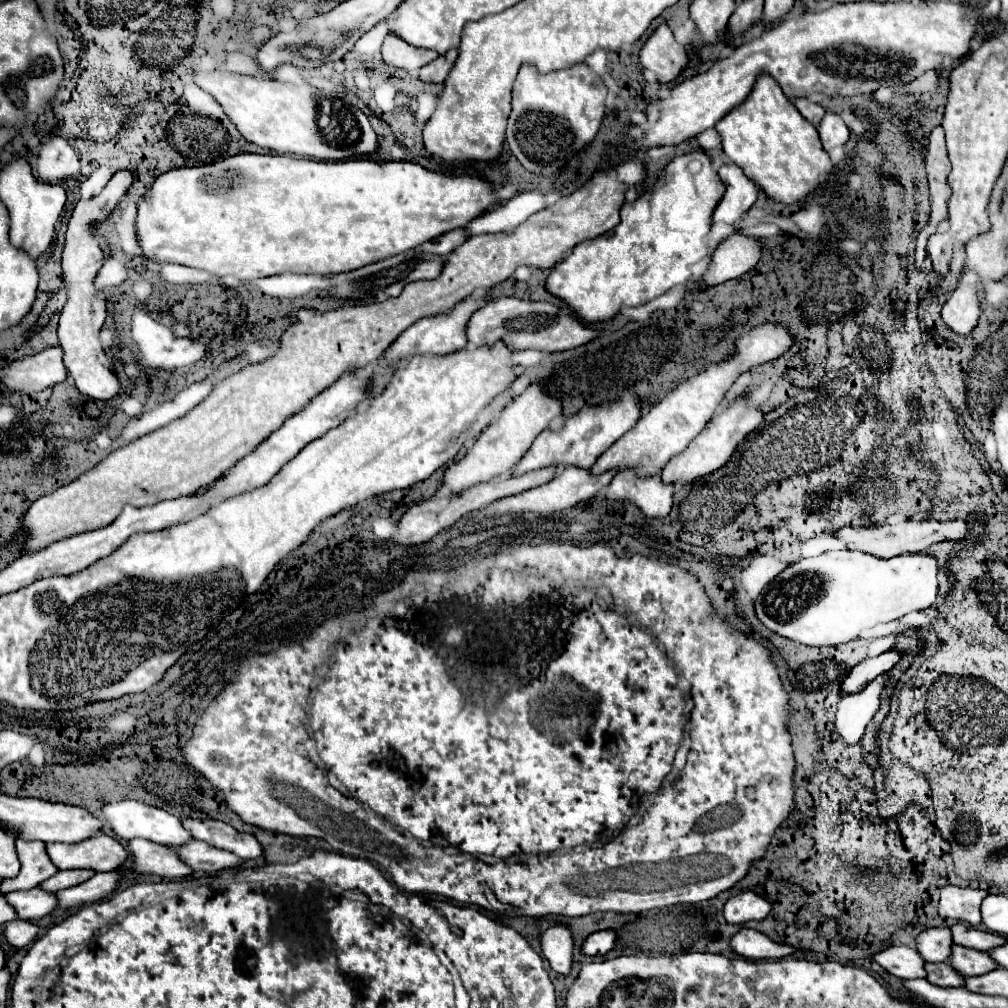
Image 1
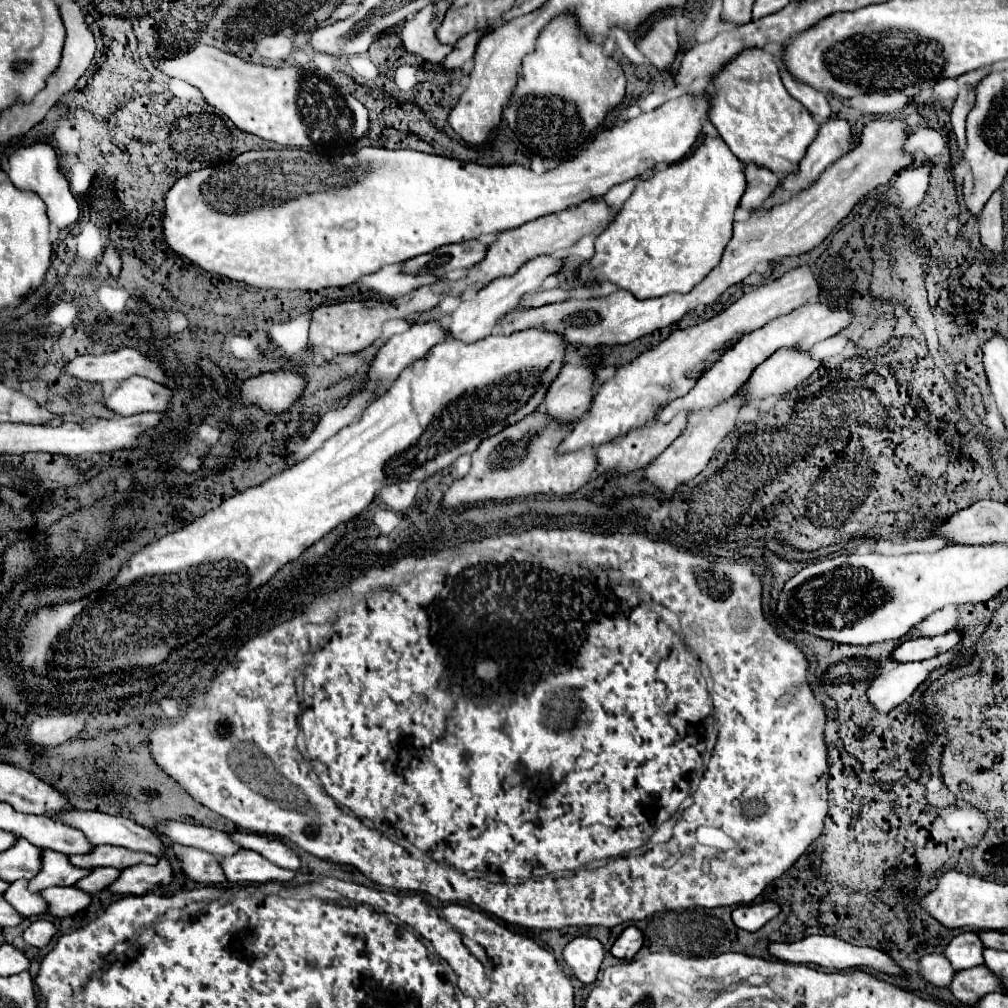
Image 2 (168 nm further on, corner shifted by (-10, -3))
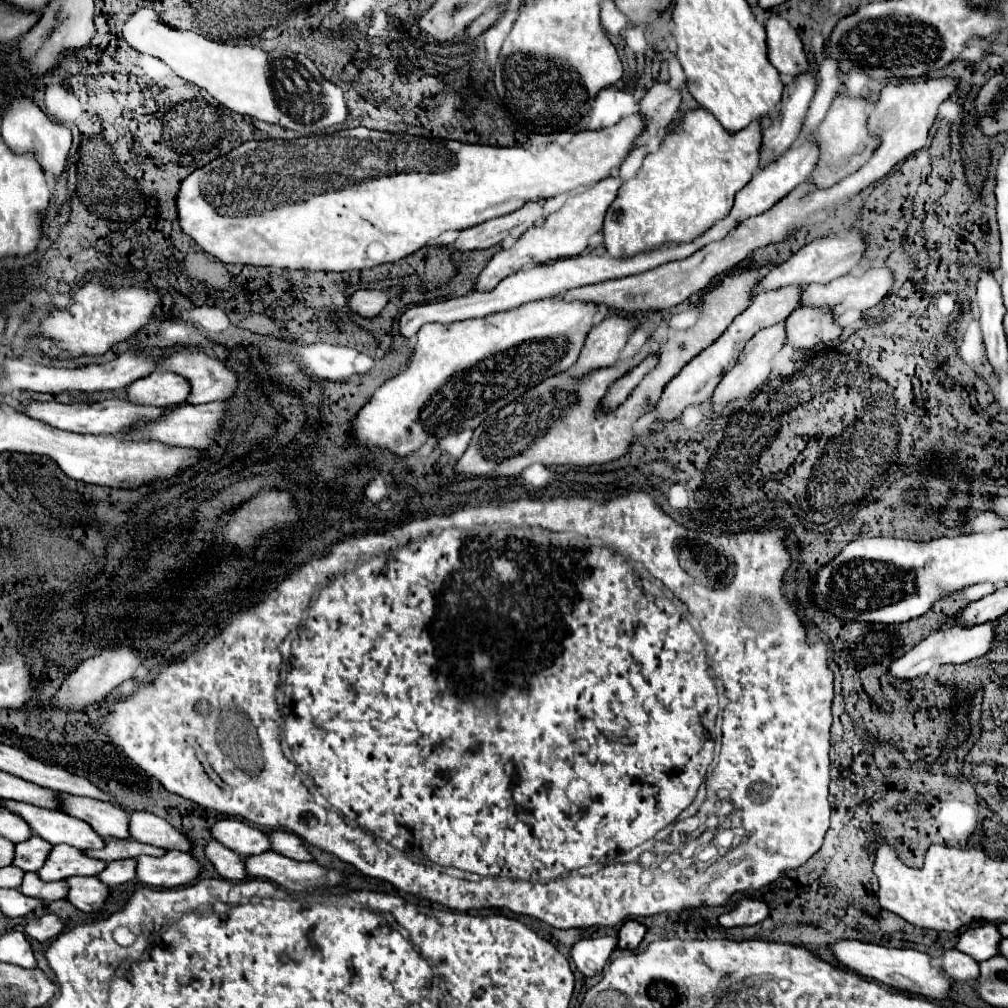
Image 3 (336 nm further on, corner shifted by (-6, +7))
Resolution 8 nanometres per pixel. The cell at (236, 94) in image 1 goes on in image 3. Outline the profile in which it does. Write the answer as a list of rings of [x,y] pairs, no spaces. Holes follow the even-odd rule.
[[[150,7],[134,11],[122,27],[122,37],[136,51],[148,53],[164,61],[176,75],[206,89],[224,107],[276,123],[306,135],[320,133],[346,119],[346,99],[342,89],[326,81],[316,65],[292,51],[264,51],[260,47],[228,45],[202,37],[194,31],[182,31],[160,21],[158,13]]]

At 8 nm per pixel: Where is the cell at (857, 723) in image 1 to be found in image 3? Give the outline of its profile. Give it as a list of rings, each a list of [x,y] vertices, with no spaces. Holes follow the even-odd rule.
[[[946,623],[942,625],[936,633],[928,635],[922,639],[912,651],[908,651],[904,657],[896,659],[890,667],[890,673],[900,677],[900,679],[914,679],[918,675],[926,675],[934,665],[944,665],[944,663],[968,663],[972,659],[984,657],[990,651],[996,649],[996,627],[998,623],[978,623],[972,627],[966,625],[956,625],[956,623]]]

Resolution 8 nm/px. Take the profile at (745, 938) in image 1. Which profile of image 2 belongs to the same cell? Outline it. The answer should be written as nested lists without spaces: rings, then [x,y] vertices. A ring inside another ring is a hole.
[[[812,935],[798,943],[770,943],[768,953],[786,963],[806,963],[806,965],[812,963],[812,965],[820,965],[820,967],[828,967],[828,969],[872,967],[872,969],[884,971],[888,975],[902,975],[902,969],[886,953],[882,953],[874,947],[856,947],[856,945],[850,945],[850,943],[846,943],[838,937],[830,937],[830,935]]]

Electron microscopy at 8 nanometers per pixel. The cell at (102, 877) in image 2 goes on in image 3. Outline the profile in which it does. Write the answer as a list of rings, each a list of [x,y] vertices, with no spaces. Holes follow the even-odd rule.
[[[122,859],[122,861],[112,861],[108,863],[108,867],[98,875],[102,879],[102,883],[106,883],[108,887],[116,887],[116,885],[124,885],[128,881],[136,879],[136,859]]]

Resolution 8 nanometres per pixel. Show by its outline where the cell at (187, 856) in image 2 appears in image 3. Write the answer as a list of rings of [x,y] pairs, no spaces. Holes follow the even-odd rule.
[[[212,841],[206,847],[206,857],[212,861],[212,865],[216,867],[216,871],[220,873],[220,877],[230,879],[230,881],[240,881],[246,879],[246,865],[242,865],[242,857],[238,853],[234,853],[232,849],[226,849],[222,843]]]

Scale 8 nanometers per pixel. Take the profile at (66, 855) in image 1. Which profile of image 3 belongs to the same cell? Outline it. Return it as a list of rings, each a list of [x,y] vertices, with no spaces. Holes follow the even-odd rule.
[[[106,839],[106,847],[98,851],[86,851],[88,857],[102,859],[102,861],[118,861],[118,859],[128,859],[128,857],[140,857],[140,855],[152,855],[152,857],[162,857],[166,849],[152,847],[146,843],[130,841],[130,839]]]

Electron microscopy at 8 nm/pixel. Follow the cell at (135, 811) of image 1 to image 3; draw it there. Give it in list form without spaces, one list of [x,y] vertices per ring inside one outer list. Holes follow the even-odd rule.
[[[224,819],[214,823],[210,829],[212,837],[226,845],[228,849],[236,851],[238,855],[254,855],[254,853],[266,853],[266,849],[272,849],[270,839],[264,831],[258,827],[238,821],[238,819]]]

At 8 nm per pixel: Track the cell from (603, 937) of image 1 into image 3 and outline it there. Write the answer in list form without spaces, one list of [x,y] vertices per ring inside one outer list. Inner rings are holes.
[[[626,921],[620,929],[618,949],[636,949],[646,935],[646,927],[638,921]]]

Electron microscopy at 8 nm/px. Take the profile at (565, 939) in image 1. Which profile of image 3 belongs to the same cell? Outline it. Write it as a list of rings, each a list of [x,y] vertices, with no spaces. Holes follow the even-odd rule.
[[[616,937],[582,939],[572,947],[572,959],[580,973],[584,973],[586,977],[594,977],[604,969],[616,945],[618,945]]]

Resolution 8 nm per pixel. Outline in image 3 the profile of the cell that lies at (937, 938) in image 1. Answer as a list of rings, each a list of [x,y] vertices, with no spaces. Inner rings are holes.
[[[986,923],[982,927],[970,927],[966,933],[962,933],[956,949],[962,953],[968,953],[976,961],[984,961],[1000,955],[998,953],[1000,941],[1002,941],[1002,935],[998,933],[998,925]]]

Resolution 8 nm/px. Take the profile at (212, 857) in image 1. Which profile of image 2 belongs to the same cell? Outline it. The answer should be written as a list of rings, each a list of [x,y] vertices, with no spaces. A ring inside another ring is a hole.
[[[240,849],[238,855],[222,857],[220,867],[226,879],[232,883],[268,883],[268,881],[294,879],[294,871],[282,869],[266,861],[256,851],[248,851],[248,849]]]

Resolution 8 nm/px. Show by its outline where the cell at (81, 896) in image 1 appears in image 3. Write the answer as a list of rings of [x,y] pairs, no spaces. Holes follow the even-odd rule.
[[[168,851],[164,857],[138,857],[138,881],[150,887],[172,889],[192,883],[204,867],[182,851]]]

